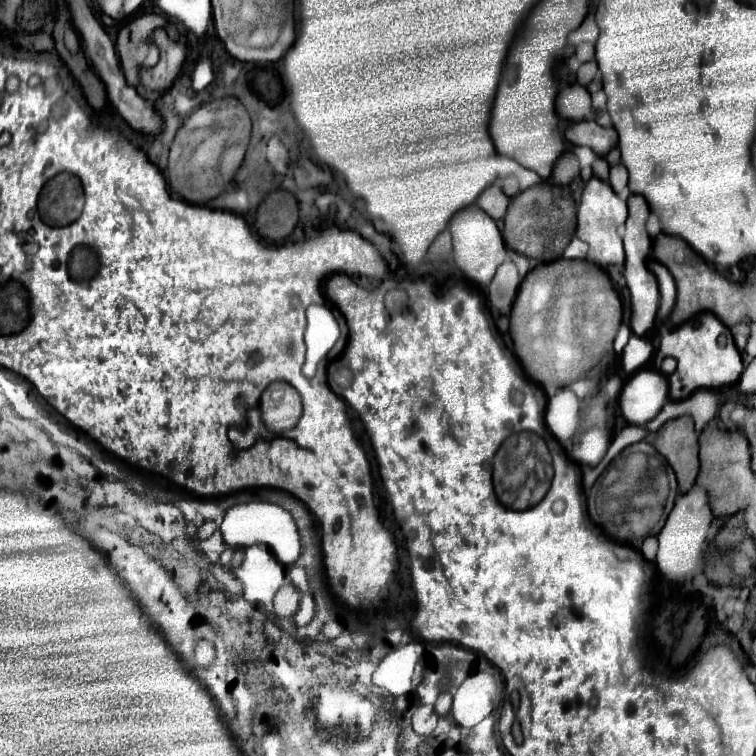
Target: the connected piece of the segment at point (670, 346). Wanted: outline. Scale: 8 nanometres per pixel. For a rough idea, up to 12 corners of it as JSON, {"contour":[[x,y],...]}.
{"contour":[[710,312],[700,328],[660,338],[654,362],[678,362],[668,398],[728,390],[744,372],[730,330]]}

